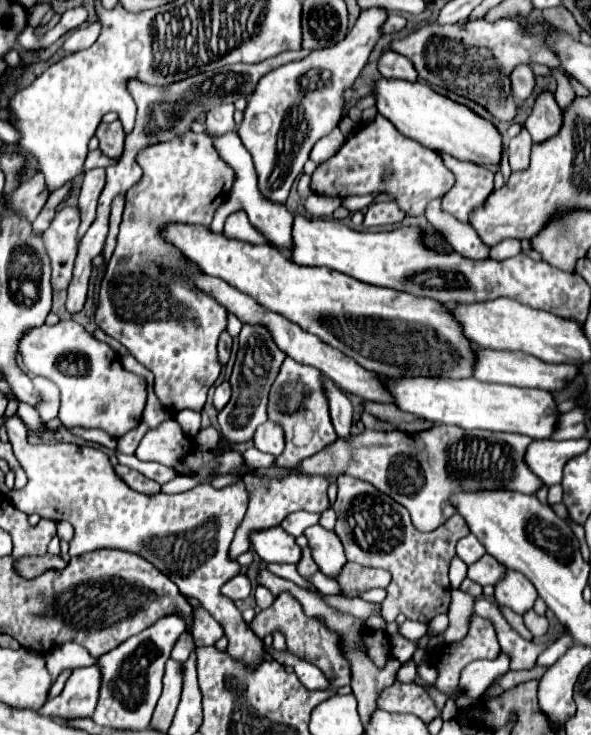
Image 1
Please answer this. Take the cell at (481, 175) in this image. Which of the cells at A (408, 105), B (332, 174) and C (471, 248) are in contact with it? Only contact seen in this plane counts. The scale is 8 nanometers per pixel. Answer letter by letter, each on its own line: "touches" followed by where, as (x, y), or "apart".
A: touches (466, 161)
B: touches (450, 171)
C: touches (450, 214)

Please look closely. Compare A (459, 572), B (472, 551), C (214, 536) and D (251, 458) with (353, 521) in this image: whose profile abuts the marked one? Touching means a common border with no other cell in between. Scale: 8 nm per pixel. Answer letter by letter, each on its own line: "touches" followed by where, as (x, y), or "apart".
A: touches (448, 572)
B: touches (458, 540)
C: apart
D: apart

